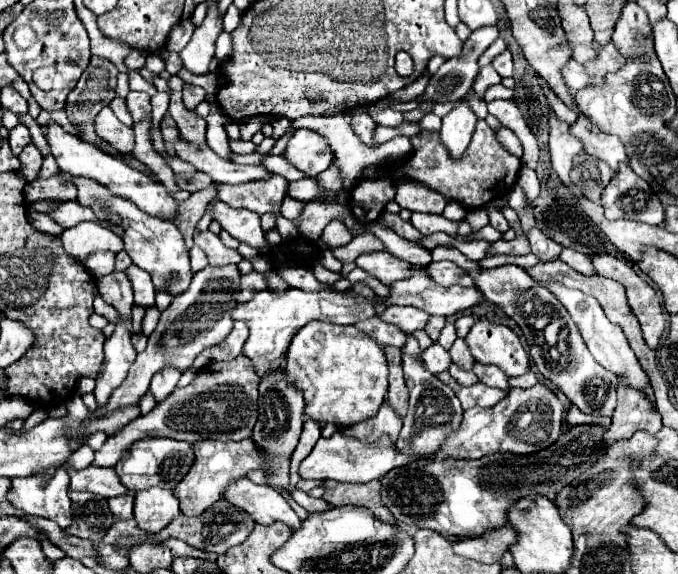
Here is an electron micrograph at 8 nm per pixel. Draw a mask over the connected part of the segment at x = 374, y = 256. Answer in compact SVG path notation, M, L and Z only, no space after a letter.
M380 251L380 253L366 253L360 255L356 259L356 265L360 269L364 269L368 275L376 277L382 285L392 285L396 281L408 279L412 275L412 267L408 267L406 261L394 257L388 251Z

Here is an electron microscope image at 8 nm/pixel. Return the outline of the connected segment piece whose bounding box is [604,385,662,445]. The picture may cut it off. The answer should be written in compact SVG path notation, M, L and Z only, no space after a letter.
M624 385L618 387L618 405L612 415L612 427L604 433L604 443L612 445L630 439L636 431L648 431L650 435L662 429L660 415L652 409L652 403Z

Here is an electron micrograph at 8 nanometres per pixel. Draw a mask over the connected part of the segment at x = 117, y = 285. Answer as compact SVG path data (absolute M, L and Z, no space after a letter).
M114 271L110 275L100 277L96 283L98 283L98 291L102 299L108 305L112 305L122 317L130 317L134 297L132 297L132 285L128 277L122 271Z

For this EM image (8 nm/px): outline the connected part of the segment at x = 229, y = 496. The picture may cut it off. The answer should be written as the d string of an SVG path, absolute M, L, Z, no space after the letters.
M246 477L234 479L224 489L222 499L230 501L234 507L246 511L256 523L272 525L274 521L286 523L292 531L300 529L300 519L288 501L268 485L256 485Z

